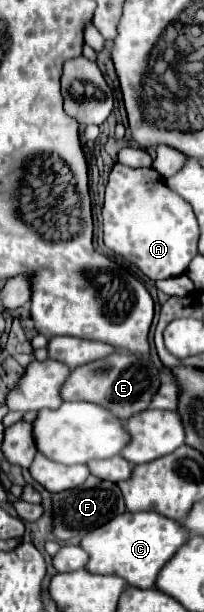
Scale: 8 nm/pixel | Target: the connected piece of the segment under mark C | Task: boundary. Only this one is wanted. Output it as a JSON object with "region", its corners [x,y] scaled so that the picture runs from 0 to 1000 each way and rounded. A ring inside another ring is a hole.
{"region":[[[613,837],[544,853],[426,869],[387,892],[426,899],[436,915],[417,931],[446,938],[544,938],[603,944],[642,958],[740,961],[760,958],[779,931],[809,918],[917,886],[917,869],[877,853],[799,846],[770,837]]]}

